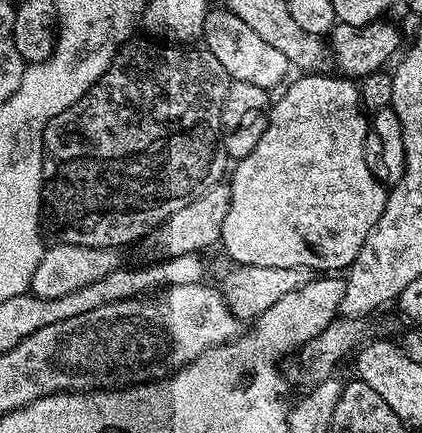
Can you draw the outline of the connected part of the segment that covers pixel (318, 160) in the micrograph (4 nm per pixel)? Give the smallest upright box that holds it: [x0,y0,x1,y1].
[221,73,388,272]

